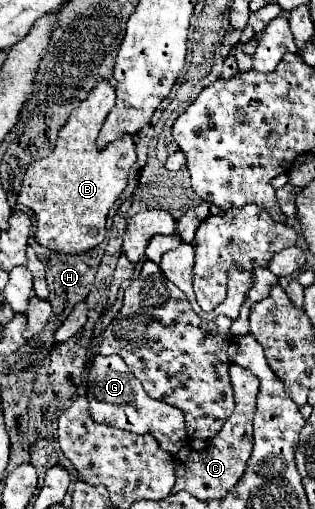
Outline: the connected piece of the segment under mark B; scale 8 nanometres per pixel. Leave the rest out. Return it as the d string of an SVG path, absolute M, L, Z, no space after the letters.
M110 82L100 84L72 112L58 134L56 148L46 160L34 162L22 180L18 202L28 206L36 216L36 242L60 254L80 254L96 248L106 234L106 216L110 206L126 188L128 170L136 162L132 136L114 140L104 150L96 148L96 136L106 116L114 108L116 96Z

